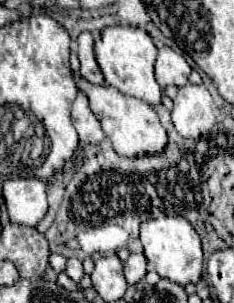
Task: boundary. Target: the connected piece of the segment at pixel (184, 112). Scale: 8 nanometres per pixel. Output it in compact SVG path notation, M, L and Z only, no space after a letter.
M183 85L173 99L173 125L181 137L199 139L217 123L215 103L205 85Z

